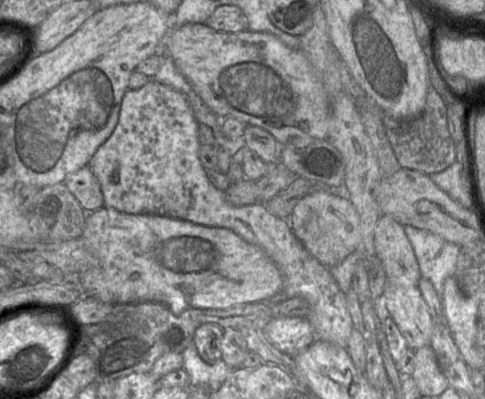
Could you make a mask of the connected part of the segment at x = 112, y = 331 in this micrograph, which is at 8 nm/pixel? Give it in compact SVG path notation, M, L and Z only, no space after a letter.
M127 303L116 304L106 318L101 321L99 332L89 338L86 354L95 368L95 383L116 381L132 373L149 373L156 360L164 354L182 353L193 341L195 331L203 324L217 324L222 328L241 328L256 320L271 317L269 303L254 303L239 305L229 309L188 309L180 314L174 314L170 308L159 303Z

